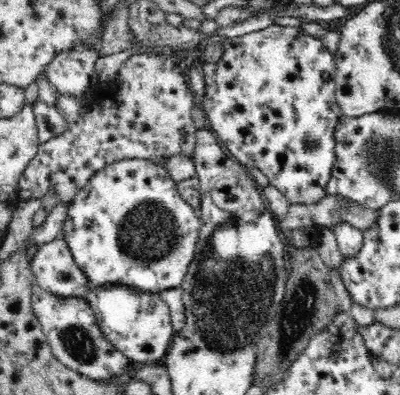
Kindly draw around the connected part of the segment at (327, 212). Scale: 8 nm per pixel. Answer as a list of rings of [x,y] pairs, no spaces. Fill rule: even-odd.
[[[330,193],[318,203],[310,205],[290,204],[286,217],[277,224],[287,234],[298,233],[302,228],[332,228],[346,222],[364,230],[378,219],[376,210],[364,207],[347,197]]]

